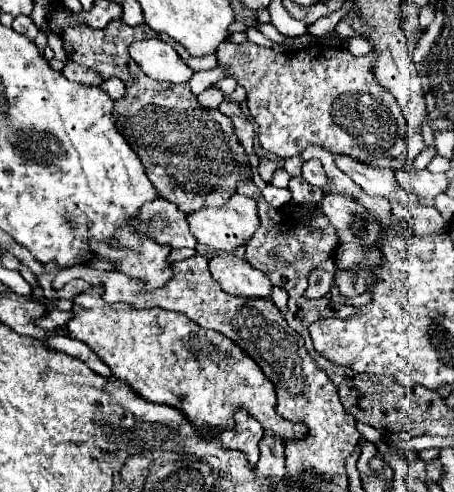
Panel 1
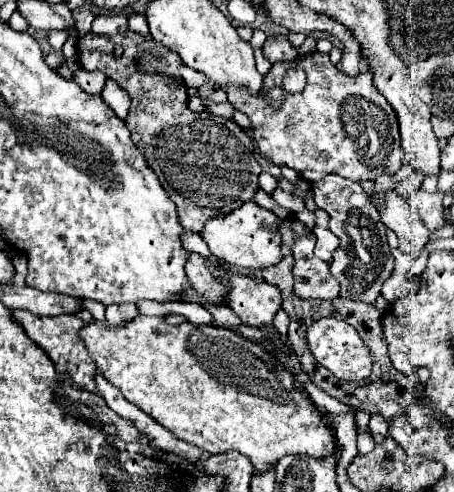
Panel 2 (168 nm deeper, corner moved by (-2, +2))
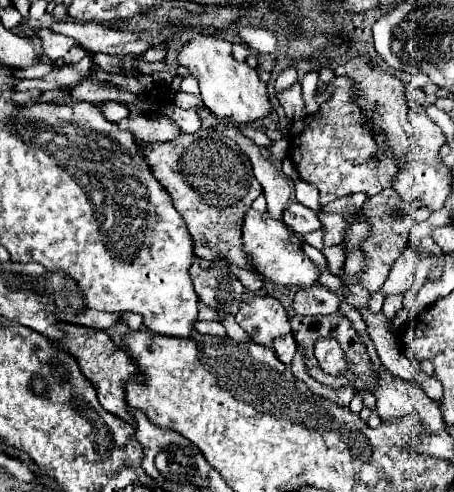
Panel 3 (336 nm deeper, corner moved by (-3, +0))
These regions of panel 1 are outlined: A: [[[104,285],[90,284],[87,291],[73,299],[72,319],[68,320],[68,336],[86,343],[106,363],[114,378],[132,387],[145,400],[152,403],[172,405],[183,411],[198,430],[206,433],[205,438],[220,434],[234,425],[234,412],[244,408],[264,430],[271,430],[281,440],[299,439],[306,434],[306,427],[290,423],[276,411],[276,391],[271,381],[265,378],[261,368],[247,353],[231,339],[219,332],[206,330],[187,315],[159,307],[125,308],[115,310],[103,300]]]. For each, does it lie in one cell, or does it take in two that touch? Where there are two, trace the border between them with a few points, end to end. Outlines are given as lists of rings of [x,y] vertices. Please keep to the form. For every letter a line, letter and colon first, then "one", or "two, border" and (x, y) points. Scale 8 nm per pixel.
A: one

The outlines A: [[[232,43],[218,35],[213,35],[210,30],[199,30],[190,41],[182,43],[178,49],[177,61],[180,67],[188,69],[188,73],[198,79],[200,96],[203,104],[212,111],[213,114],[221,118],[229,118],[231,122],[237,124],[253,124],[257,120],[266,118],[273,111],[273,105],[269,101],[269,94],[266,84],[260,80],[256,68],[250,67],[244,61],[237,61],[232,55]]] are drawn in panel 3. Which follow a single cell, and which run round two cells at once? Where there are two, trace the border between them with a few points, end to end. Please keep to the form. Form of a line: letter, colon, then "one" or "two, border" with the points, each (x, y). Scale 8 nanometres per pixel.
A: one

